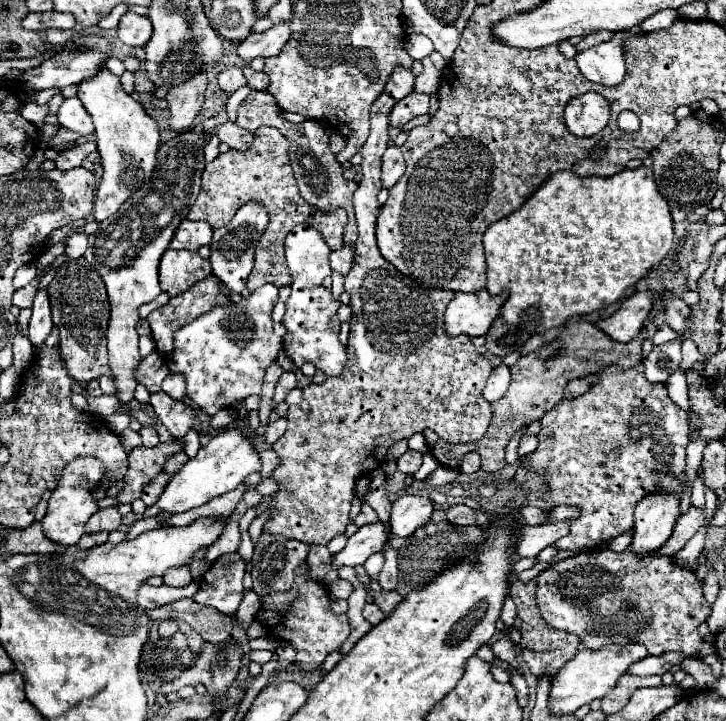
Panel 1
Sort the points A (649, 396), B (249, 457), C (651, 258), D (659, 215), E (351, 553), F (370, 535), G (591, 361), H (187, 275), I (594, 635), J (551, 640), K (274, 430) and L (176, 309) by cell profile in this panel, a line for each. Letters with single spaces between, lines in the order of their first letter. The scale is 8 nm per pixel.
A
B
C D
E F
G
H
I
J
K
L

